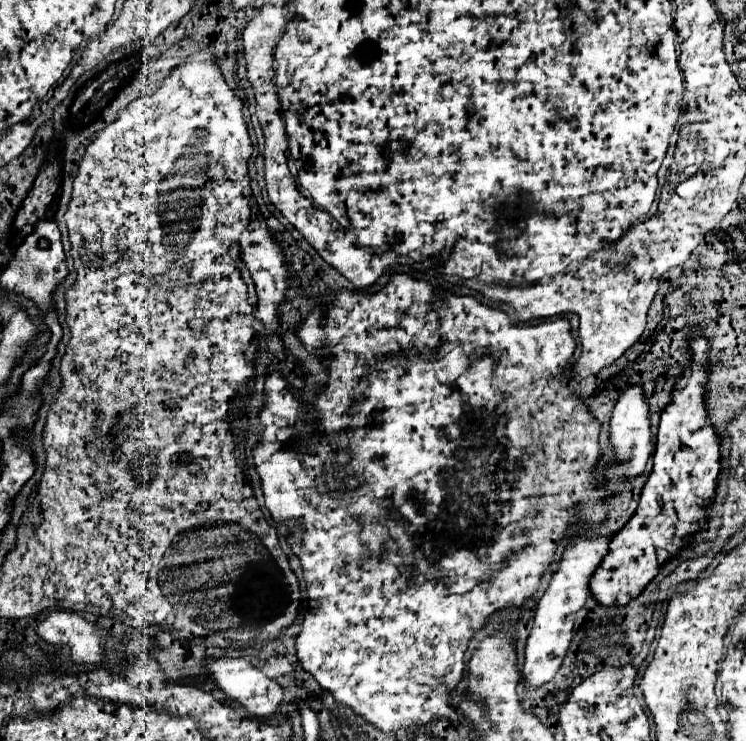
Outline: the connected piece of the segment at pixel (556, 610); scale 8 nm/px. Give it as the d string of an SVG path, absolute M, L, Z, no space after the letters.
M584 533L572 539L570 547L564 551L564 557L560 561L560 569L554 573L552 583L544 597L538 601L534 625L530 631L530 637L526 641L526 661L522 669L522 679L528 687L538 689L544 683L548 683L560 669L570 641L572 641L572 629L576 613L582 609L586 597L590 595L588 581L602 563L604 555L608 553L610 537L598 537L594 533Z

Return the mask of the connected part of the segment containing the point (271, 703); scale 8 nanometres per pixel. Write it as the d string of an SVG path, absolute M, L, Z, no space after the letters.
M222 657L222 659L212 659L210 665L210 679L228 695L232 697L236 703L240 703L242 707L246 707L250 713L254 713L256 717L272 717L276 707L280 705L282 701L282 695L284 695L284 689L268 679L262 671L258 671L256 667L252 667L246 659L228 659L228 657Z

